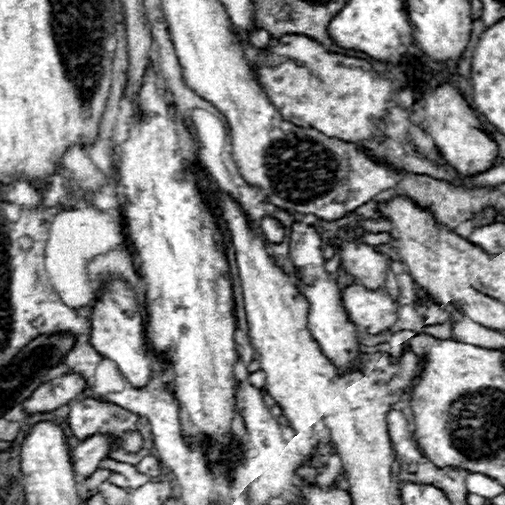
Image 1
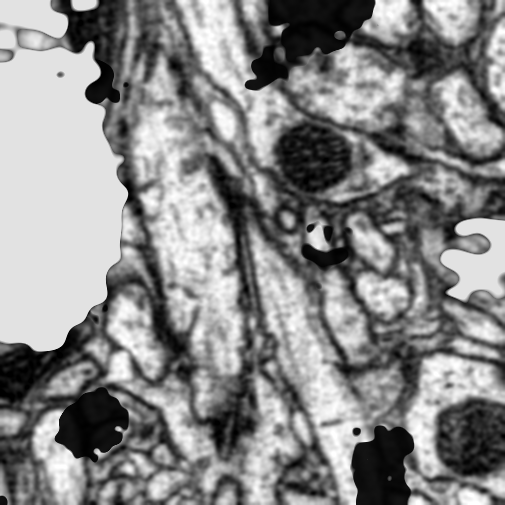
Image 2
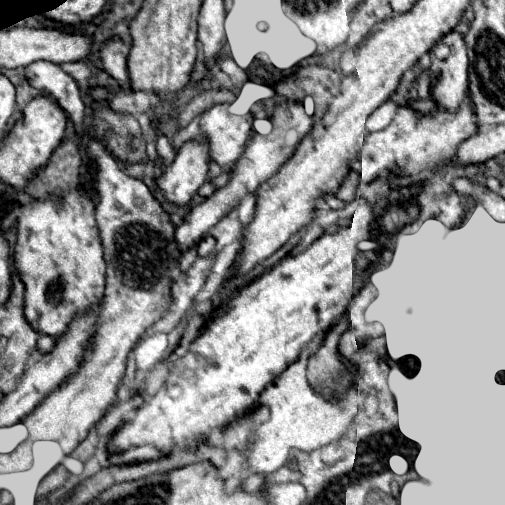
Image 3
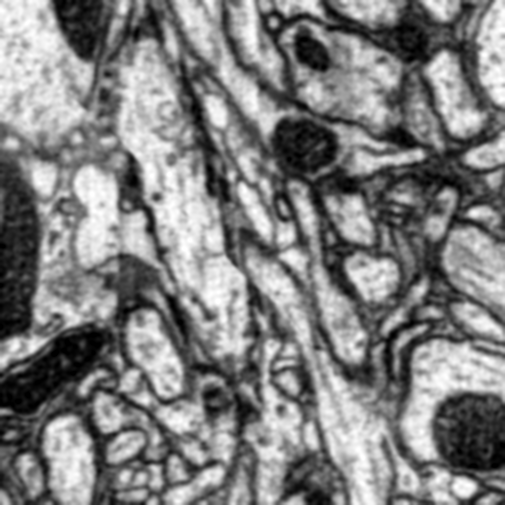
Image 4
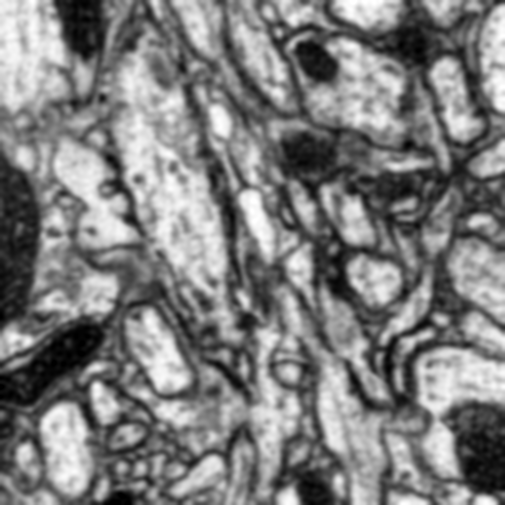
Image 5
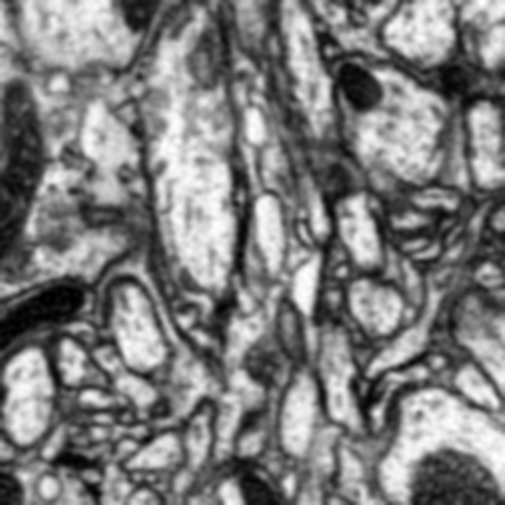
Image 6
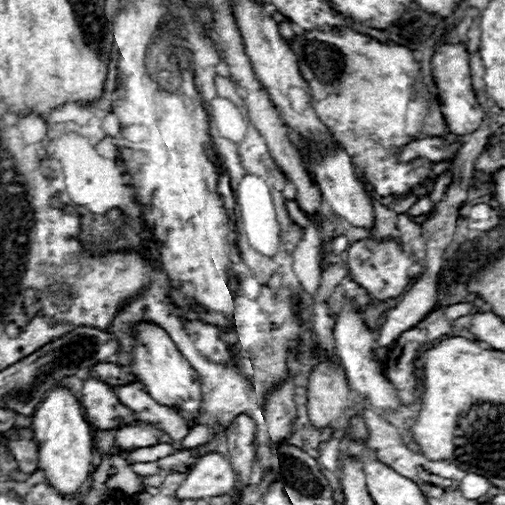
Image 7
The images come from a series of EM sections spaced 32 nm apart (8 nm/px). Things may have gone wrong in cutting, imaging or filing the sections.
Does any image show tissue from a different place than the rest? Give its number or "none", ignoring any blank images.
none

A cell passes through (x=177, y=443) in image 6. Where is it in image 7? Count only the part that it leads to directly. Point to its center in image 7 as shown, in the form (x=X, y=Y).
(x=213, y=477)

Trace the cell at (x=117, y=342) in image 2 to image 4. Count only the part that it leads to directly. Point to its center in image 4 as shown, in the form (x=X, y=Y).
(x=147, y=342)

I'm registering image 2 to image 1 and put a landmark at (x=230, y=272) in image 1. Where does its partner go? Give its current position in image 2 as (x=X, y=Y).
(x=242, y=260)

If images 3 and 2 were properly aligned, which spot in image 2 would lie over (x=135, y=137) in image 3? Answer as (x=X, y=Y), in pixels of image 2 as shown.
(x=421, y=208)

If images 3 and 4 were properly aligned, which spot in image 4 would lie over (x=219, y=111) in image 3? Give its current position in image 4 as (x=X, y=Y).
(x=393, y=283)

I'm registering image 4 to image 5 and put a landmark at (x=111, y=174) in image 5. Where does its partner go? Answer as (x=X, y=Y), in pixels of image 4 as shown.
(x=131, y=192)

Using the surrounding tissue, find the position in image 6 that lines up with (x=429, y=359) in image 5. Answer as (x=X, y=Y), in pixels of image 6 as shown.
(x=413, y=398)

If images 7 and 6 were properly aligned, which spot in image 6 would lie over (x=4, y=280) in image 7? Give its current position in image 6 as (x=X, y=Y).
(x=1, y=220)

